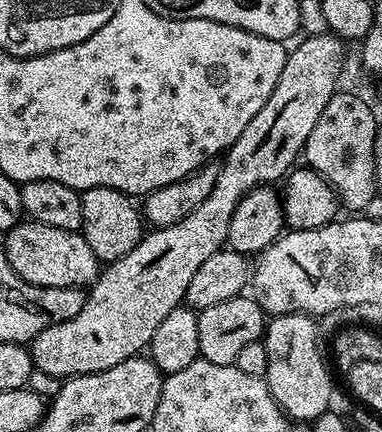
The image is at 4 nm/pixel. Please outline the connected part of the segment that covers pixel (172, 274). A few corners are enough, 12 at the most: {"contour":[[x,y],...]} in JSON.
{"contour":[[307,35],[177,225],[106,264],[77,317],[41,329],[62,381],[151,346],[254,187],[300,162],[345,43]]}

